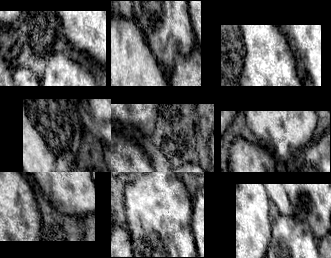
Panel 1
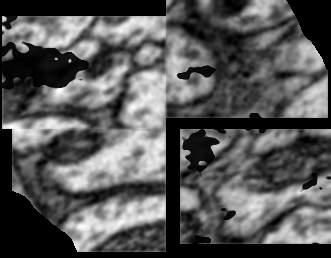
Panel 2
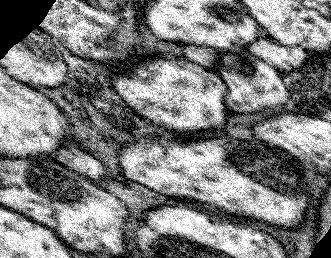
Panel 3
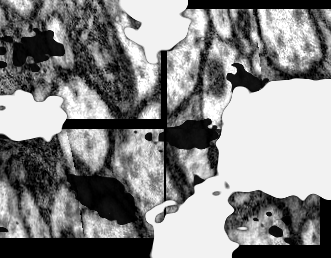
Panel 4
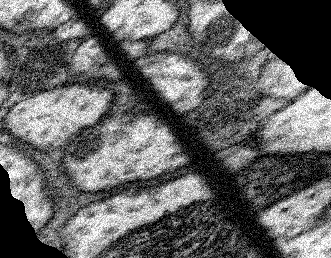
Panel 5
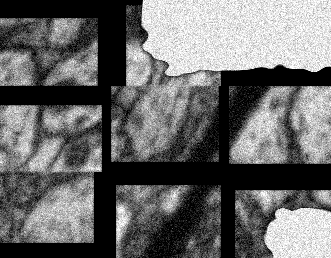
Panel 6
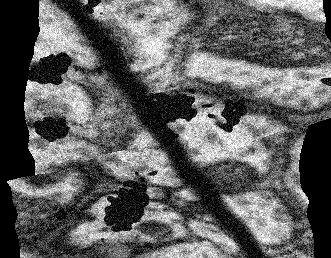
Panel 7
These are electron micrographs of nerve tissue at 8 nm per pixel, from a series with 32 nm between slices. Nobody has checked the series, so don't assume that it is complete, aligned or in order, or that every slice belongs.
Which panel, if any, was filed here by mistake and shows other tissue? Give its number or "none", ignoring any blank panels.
none

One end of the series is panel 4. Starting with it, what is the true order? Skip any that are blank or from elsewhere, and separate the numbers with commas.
4, 5, 2, 7, 6, 3, 1

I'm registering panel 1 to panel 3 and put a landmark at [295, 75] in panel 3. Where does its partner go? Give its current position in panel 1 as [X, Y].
[32, 66]

